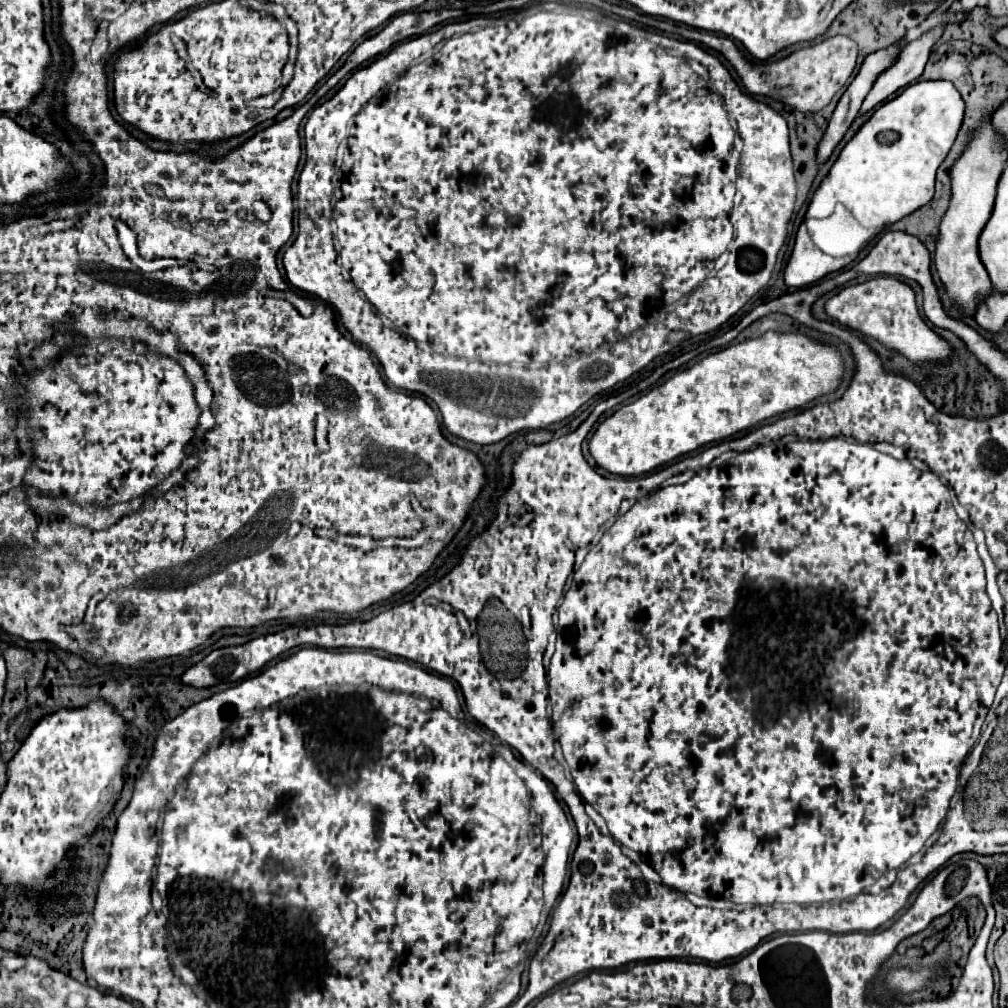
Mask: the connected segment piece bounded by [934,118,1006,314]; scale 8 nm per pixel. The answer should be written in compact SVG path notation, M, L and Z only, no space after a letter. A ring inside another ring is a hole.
M986 118L984 122L986 124L978 130L972 144L968 144L960 160L952 166L952 172L950 172L952 200L940 224L940 236L936 242L936 258L934 258L940 280L944 282L950 298L958 302L968 314L974 314L976 310L976 296L978 294L984 296L992 288L992 282L988 282L988 272L980 262L980 252L976 250L976 242L980 238L980 230L984 230L990 218L996 184L1004 170L1004 160L1006 160L1004 140L1000 140L1000 136L994 132L990 118Z

